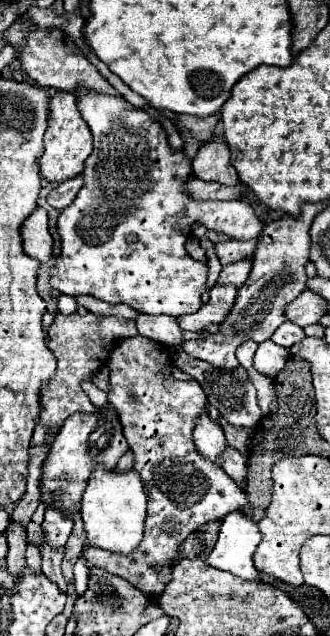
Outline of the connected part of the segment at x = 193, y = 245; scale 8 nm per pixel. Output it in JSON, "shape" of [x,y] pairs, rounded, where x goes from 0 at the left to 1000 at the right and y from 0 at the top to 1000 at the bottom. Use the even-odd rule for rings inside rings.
{"shape":[[[576,374],[570,381],[564,381],[564,393],[570,393],[570,399],[588,406],[588,409],[606,409],[606,412],[618,412],[624,415],[624,396],[612,393],[612,387],[606,387],[606,381],[600,381],[600,374]]]}

